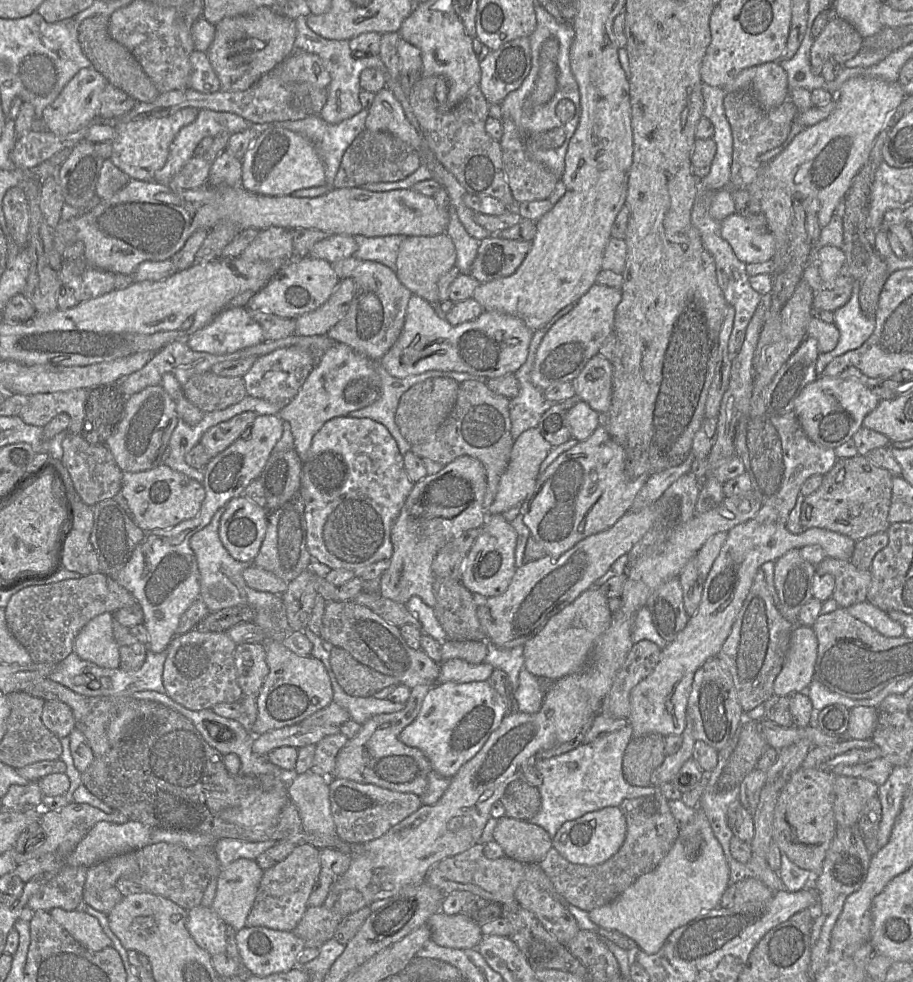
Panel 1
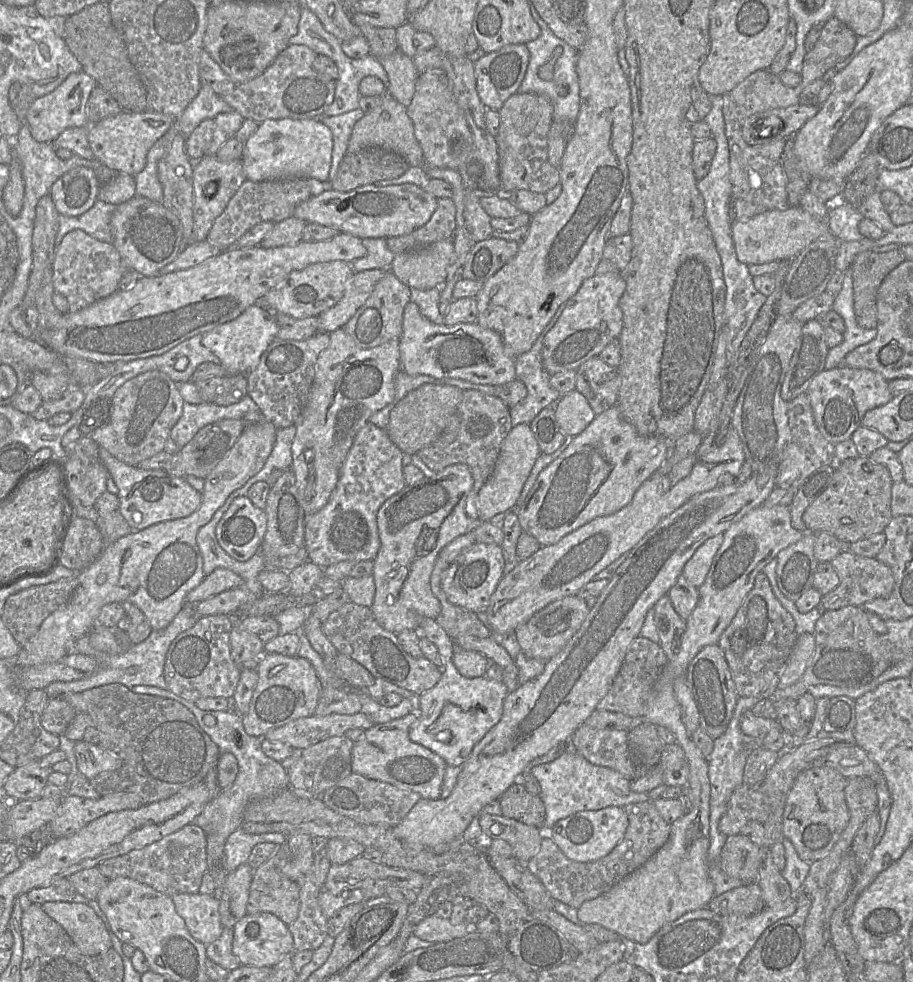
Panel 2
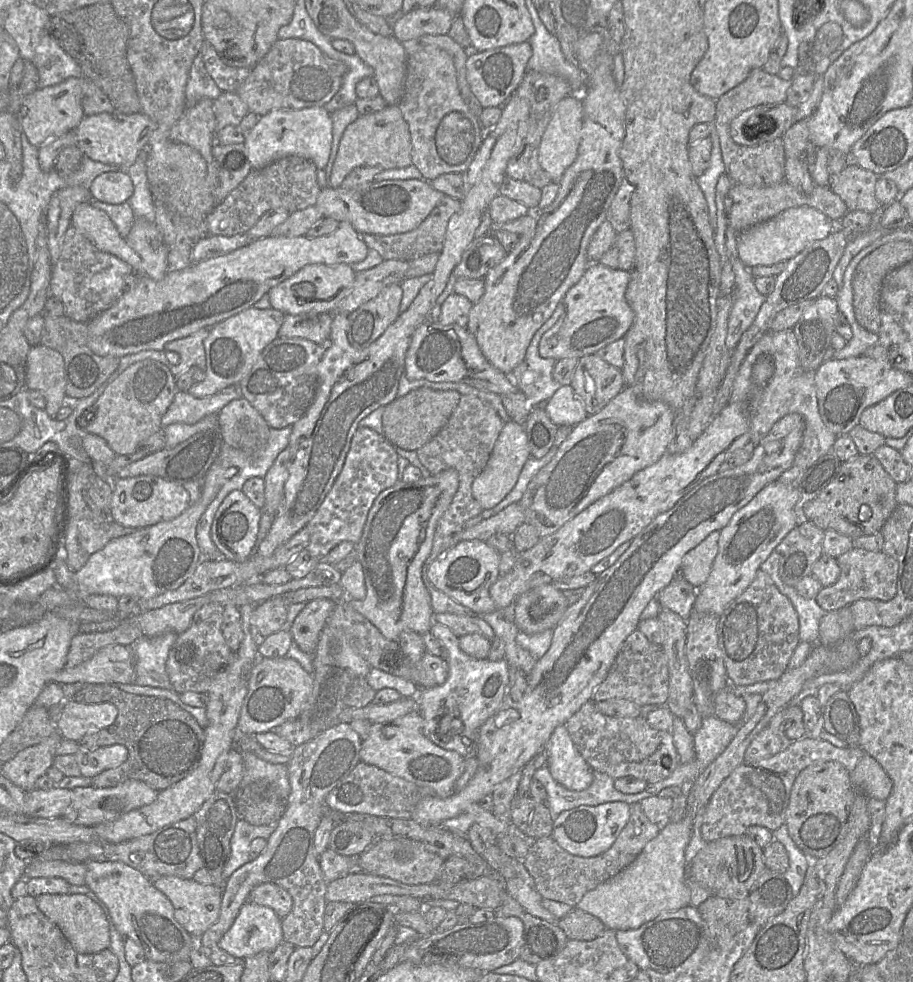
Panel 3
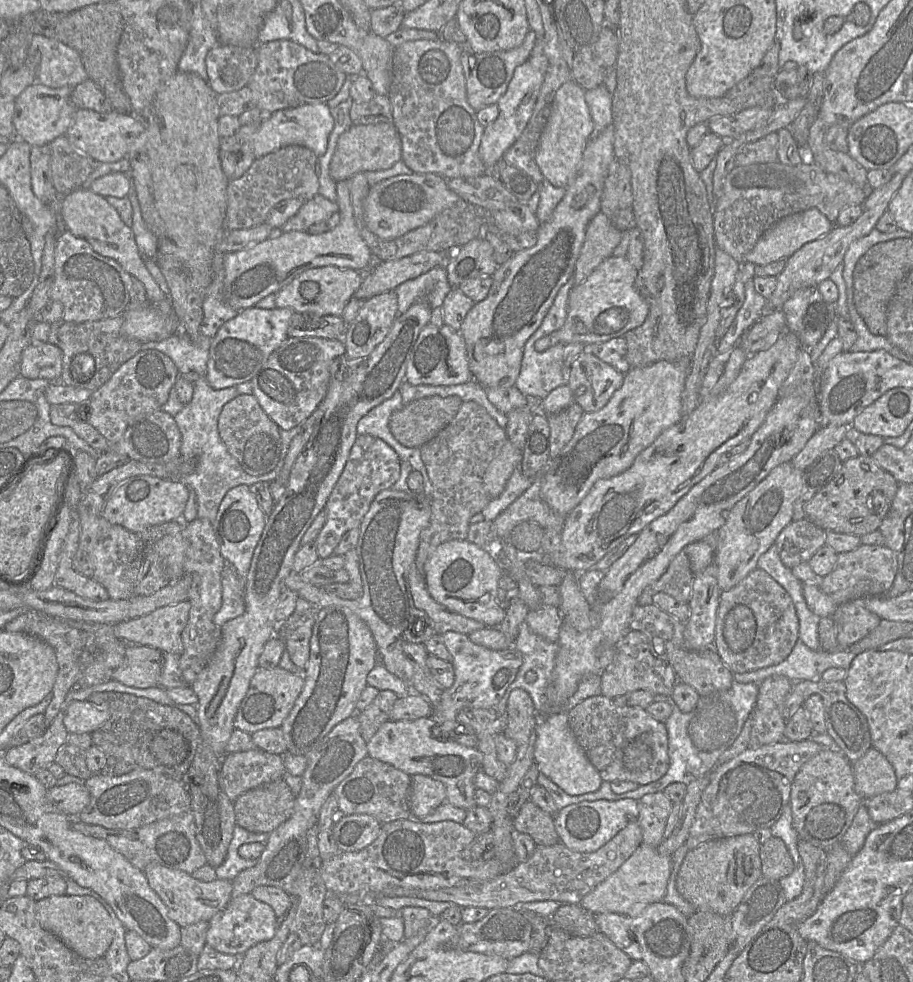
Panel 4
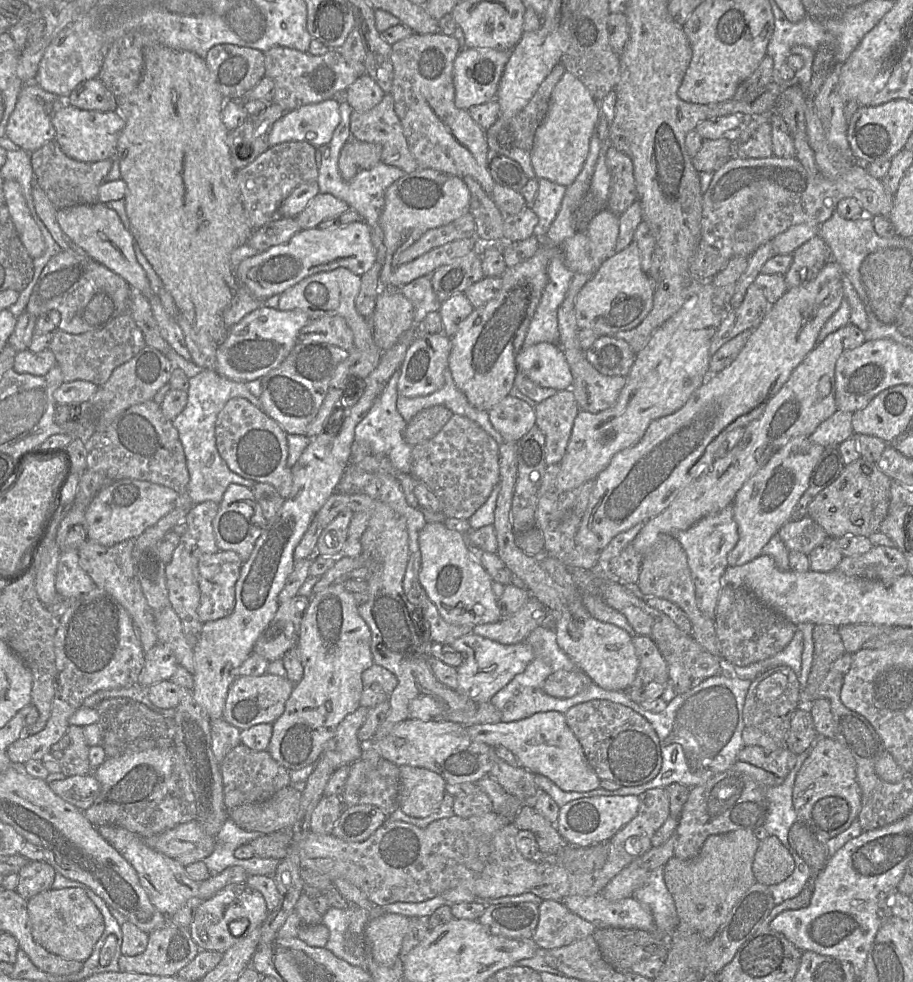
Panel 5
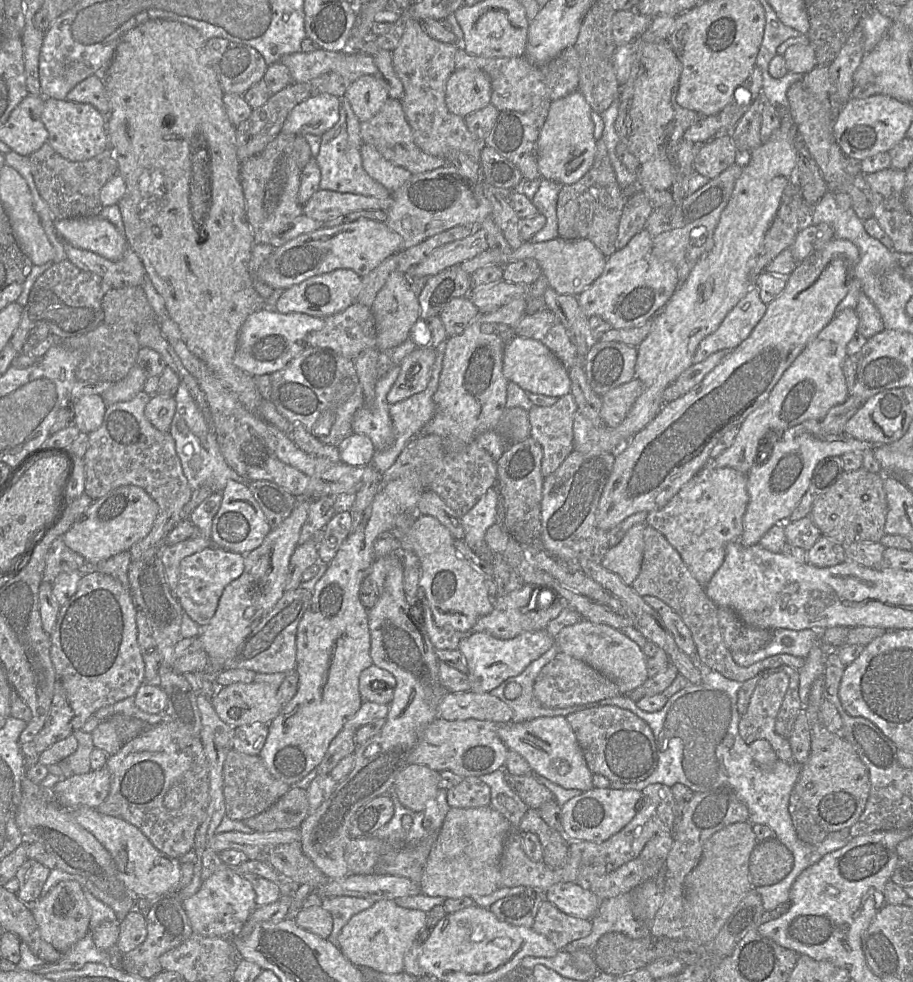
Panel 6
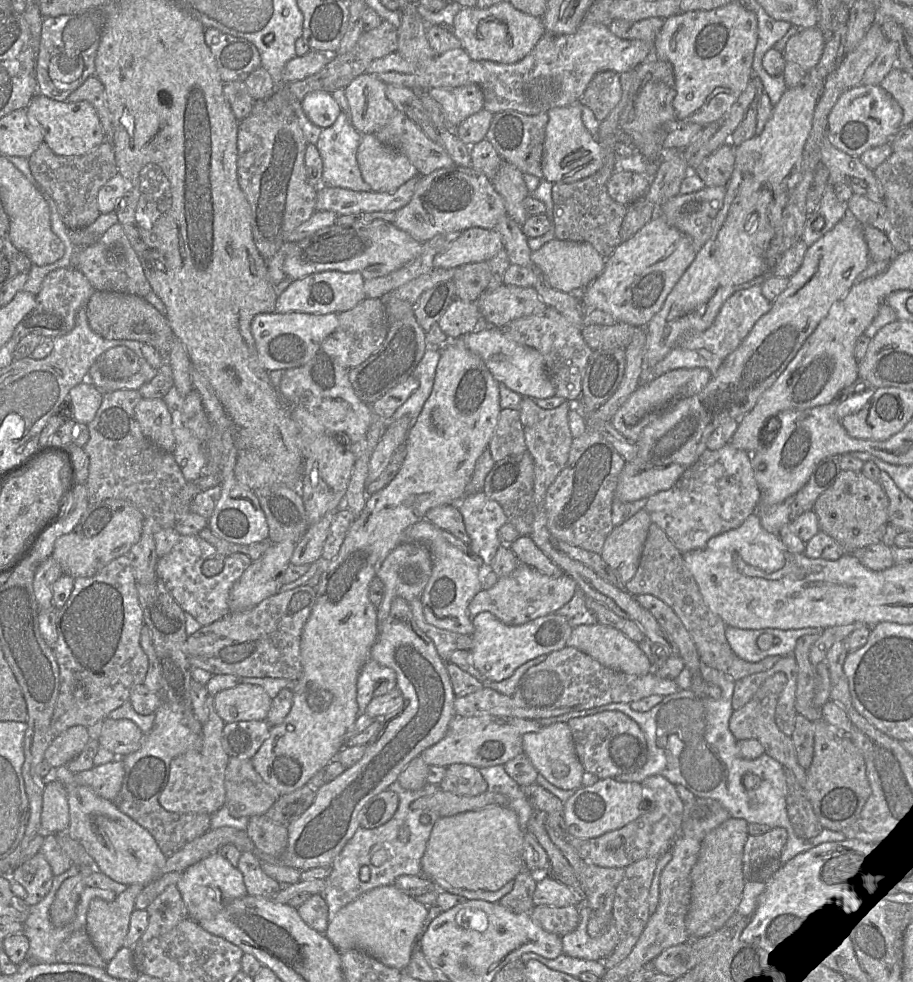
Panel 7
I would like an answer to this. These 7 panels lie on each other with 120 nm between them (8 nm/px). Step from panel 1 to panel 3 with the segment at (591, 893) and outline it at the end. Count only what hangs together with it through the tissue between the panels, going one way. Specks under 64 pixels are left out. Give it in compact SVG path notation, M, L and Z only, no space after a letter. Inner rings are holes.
M640 802L631 804L630 812L628 823L613 845L598 856L581 857L570 854L552 836L536 839L522 861L533 877L535 888L543 899L563 902L574 908L587 892L615 876L633 862L661 830L648 819Z

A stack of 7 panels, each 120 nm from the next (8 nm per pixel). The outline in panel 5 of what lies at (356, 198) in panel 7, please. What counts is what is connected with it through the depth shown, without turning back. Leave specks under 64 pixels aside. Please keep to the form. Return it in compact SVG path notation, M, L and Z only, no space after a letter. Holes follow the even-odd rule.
M318 193L295 218L301 230L305 230L318 227L321 222L347 212L349 209L346 202L332 194Z

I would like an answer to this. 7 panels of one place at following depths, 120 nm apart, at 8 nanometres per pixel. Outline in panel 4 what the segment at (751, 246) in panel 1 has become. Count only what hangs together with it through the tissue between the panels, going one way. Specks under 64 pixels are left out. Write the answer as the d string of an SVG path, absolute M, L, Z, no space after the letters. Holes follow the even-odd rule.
M817 208L788 215L769 228L744 257L744 262L765 265L787 259L805 243L827 234L834 227Z

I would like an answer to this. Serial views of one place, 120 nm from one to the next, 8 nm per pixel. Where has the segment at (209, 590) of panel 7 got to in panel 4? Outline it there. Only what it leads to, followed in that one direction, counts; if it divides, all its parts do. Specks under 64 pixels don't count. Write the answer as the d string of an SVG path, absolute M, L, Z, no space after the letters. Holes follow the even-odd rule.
M226 564L221 573L222 603L213 622L219 628L226 622L241 616L245 611L243 586L234 569Z

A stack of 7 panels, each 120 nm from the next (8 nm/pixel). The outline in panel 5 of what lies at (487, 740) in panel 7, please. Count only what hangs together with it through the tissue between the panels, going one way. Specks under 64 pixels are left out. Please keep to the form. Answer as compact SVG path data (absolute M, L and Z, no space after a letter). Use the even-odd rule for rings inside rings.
M408 718L398 723L391 732L374 744L381 757L397 766L408 765L426 768L441 775L446 783L477 783L486 777L491 769L491 751L495 748L482 742L475 742L467 734L466 727L453 721L423 721Z

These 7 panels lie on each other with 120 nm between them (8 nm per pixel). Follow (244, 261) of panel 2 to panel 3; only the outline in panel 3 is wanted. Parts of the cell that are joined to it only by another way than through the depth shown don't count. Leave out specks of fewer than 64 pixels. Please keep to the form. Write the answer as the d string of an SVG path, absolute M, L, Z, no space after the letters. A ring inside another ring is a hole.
M342 221L333 233L316 238L269 235L265 238L251 240L246 246L225 255L195 262L180 271L167 271L165 277L160 281L155 281L144 274L138 275L138 282L134 289L124 292L115 305L87 323L88 347L99 356L116 357L145 350L162 350L171 341L185 338L202 328L213 327L227 318L253 307L254 303L270 289L306 265L352 265L363 261L367 257L368 249L353 226L347 221Z

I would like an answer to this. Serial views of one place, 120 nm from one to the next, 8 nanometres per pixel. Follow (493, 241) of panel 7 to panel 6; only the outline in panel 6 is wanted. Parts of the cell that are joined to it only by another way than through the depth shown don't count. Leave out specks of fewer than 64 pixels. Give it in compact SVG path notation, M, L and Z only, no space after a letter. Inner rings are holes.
M475 228L469 236L436 248L422 262L411 267L407 277L410 279L437 275L446 268L459 265L488 249L485 231Z

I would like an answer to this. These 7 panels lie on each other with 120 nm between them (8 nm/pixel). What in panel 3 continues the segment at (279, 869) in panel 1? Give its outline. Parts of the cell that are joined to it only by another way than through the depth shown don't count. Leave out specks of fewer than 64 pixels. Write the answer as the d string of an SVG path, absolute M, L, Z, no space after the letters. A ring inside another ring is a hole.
M274 883L259 884L250 892L247 901L270 907L280 919L285 918L293 908L290 893Z

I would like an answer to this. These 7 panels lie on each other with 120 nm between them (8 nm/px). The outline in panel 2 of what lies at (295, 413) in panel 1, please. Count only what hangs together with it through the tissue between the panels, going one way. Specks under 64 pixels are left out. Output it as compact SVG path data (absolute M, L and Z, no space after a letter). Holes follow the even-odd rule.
M343 328L329 333L329 339L329 346L320 354L315 364L315 375L308 400L294 424L296 433L291 447L291 471L295 476L295 486L306 516L318 512L328 503L357 432L372 414L393 402L395 378L401 370L400 339L363 349L355 344Z

